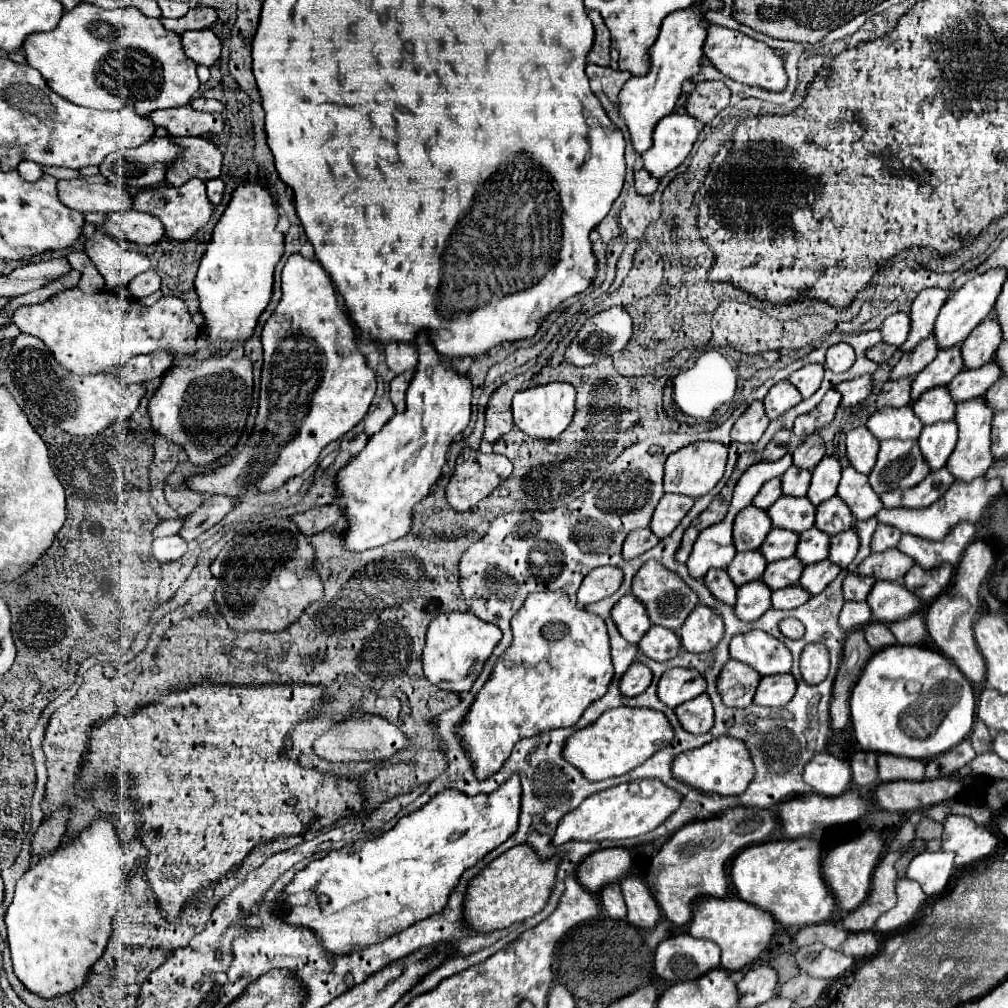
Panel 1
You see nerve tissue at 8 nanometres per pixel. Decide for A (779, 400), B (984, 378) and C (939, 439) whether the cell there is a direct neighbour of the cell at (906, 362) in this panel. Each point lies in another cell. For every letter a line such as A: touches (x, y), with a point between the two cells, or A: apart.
A: apart
B: apart
C: apart

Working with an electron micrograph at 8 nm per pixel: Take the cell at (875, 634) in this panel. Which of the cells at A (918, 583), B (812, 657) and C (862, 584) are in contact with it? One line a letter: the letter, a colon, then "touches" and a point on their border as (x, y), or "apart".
A: apart
B: apart
C: apart

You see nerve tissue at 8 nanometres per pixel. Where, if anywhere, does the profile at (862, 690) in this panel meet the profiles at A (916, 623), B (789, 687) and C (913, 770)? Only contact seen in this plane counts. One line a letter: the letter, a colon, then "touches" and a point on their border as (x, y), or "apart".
A: touches (907, 644)
B: apart
C: touches (903, 756)

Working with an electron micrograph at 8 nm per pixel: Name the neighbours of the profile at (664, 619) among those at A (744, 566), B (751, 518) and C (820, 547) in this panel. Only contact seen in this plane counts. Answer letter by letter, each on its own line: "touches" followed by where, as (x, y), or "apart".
A: apart
B: apart
C: apart

